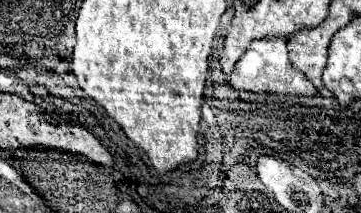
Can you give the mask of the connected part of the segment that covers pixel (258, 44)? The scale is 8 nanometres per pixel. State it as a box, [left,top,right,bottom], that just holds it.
[229,37,317,95]

